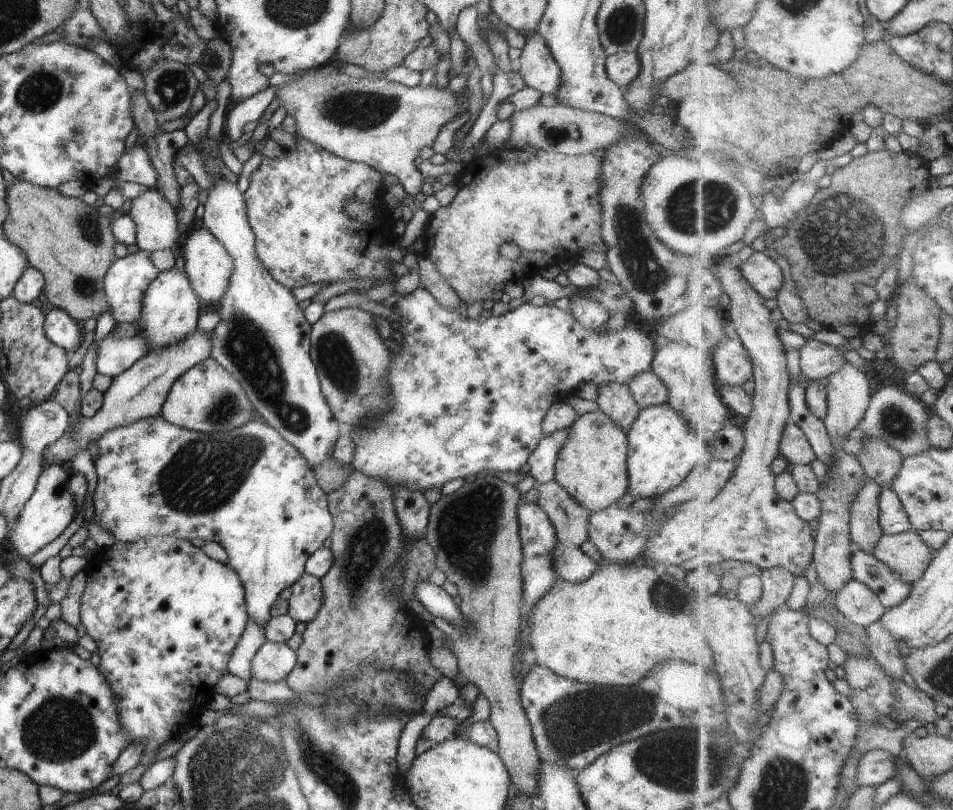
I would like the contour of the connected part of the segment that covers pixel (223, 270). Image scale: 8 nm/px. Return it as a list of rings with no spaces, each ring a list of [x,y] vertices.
[[[195,224],[182,248],[182,268],[193,292],[201,302],[218,302],[227,288],[231,276],[232,260],[223,245],[203,226]]]

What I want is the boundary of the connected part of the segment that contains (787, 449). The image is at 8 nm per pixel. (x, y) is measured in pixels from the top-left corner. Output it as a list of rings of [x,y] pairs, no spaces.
[[[790,422],[780,444],[781,455],[792,465],[810,465],[816,454],[803,429]]]

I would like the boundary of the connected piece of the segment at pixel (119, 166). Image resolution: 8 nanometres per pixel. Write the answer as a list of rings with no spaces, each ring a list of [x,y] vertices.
[[[144,146],[125,150],[115,163],[115,180],[137,183],[149,189],[155,188],[157,173],[149,160]]]

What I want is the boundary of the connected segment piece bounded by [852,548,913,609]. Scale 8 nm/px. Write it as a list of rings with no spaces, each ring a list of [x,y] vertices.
[[[854,549],[852,567],[854,578],[869,586],[887,609],[901,605],[913,588],[888,564],[861,549]]]

